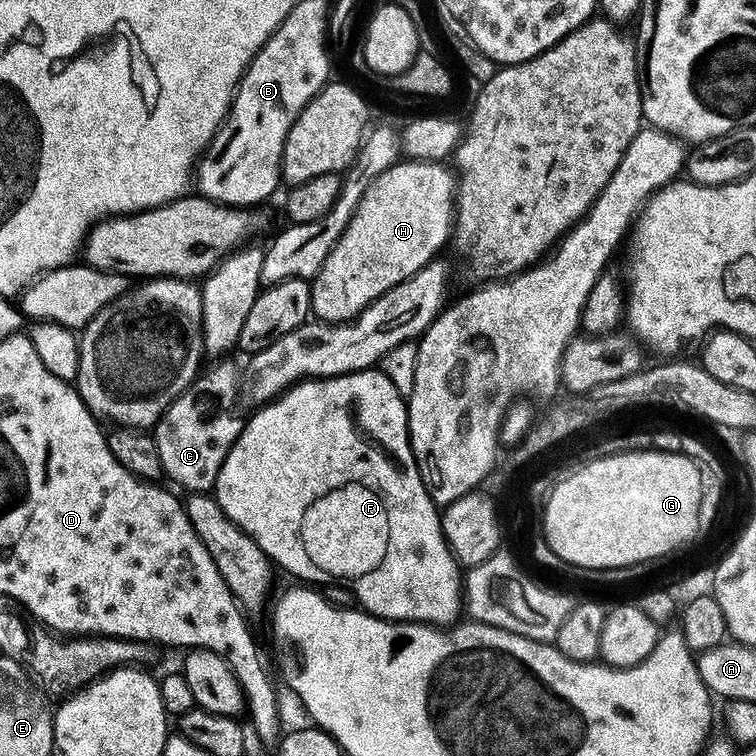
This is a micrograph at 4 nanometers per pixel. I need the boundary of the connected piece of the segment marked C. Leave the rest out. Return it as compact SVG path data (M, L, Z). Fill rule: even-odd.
M232 358L215 361L212 372L205 371L169 404L154 426L154 439L158 458L162 458L164 476L181 484L192 494L208 494L215 489L226 454L232 443L240 437L241 421L236 421L224 408L236 404L236 391L240 388L240 368Z

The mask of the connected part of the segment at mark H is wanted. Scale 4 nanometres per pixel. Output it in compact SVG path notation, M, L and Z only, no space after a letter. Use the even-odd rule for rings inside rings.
M405 159L387 168L386 171L362 194L342 238L330 250L322 270L311 280L311 315L318 320L335 322L353 320L361 310L370 306L386 290L398 286L406 278L422 270L441 255L440 247L449 243L454 232L454 205L456 202L457 177L451 167L431 160Z

